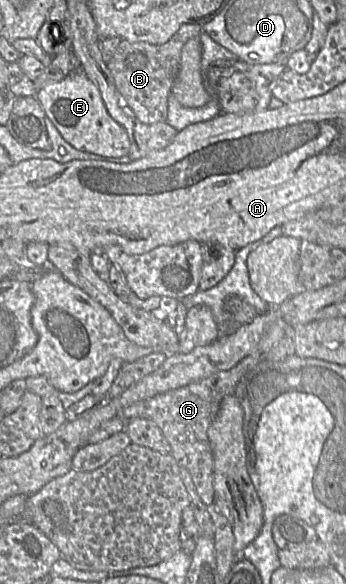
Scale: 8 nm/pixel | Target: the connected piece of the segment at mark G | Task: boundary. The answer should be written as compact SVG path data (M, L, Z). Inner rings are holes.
M253 351L229 370L219 371L186 386L136 402L122 411L121 416L126 421L142 418L154 422L159 427L170 444L170 454L180 467L189 473L199 498L208 506L213 505L215 499L214 458L208 429L219 411L223 398L234 393L241 378L253 369L263 356L258 351Z

